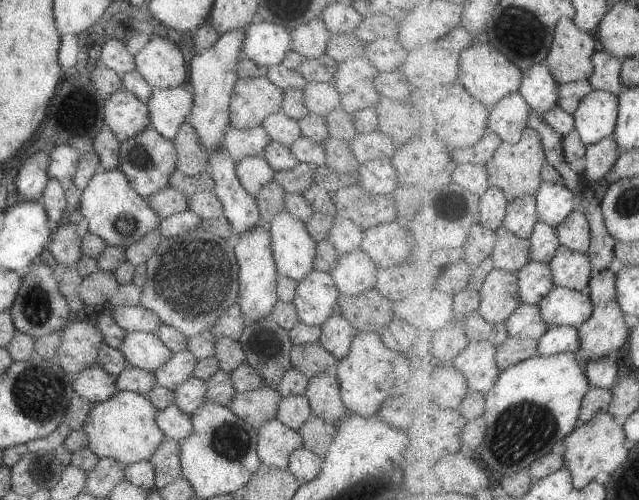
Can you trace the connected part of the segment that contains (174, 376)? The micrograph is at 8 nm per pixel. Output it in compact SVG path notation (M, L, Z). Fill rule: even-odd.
M186 349L172 353L160 368L153 370L155 384L174 390L191 376L196 363L196 358Z

